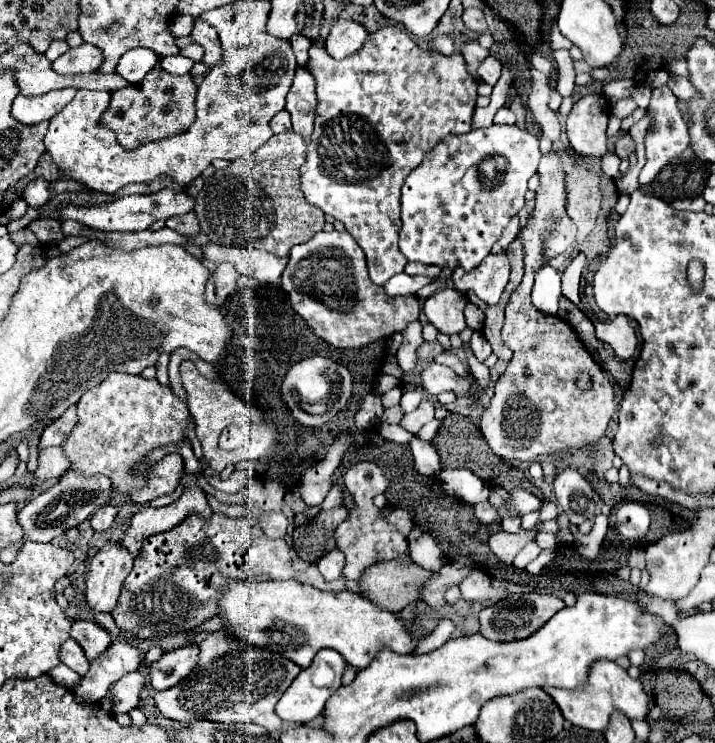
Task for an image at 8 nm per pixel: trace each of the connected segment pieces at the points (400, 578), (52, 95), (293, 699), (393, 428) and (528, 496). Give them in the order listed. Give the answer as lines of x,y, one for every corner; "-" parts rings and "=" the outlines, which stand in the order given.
406,559
406,561
390,561
390,563
378,563
374,567
370,567
362,579
360,579
360,589
362,593
376,605
386,607
390,611
402,611
408,603
414,603
420,599
420,589
422,583
426,579
430,579
434,573
422,569
420,565
416,565
414,561
=
58,89
58,91
48,91
38,97
22,97
16,95
12,103
12,117
24,125
36,125
42,121
52,119
58,111
64,109
66,103
74,99
76,91
74,89
=
332,649
318,651
314,657
314,663
308,669
300,671
296,681
286,689
286,693
276,703
276,715
280,719
294,721
294,723
306,723
306,721
318,717
322,713
328,697
342,685
340,679
342,679
344,669
346,669
346,661
342,661
342,657
338,653
334,653
=
382,421
382,423
378,425
378,433
380,433
384,439
394,441
394,443
400,443
400,445
408,445
410,439
412,439
412,435
410,435
406,429
402,429
400,425
390,425
390,423
386,423
386,421
=
516,489
516,491
512,491
510,495
512,495
512,505
514,505
516,511
520,511
520,513
538,511
540,505
542,505
542,501
540,501
536,495
532,495
532,493
528,493
528,491
522,491
522,489

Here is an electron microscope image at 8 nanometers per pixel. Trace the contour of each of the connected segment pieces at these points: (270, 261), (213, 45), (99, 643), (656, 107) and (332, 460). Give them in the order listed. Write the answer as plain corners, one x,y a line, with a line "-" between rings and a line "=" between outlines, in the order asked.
218,243
202,245
202,253
206,259
218,263
232,263
240,275
246,275
258,283
276,283
286,267
288,257
280,259
262,249
238,249
238,247
224,247
=
194,19
194,27
190,31
190,37
194,39
194,43
202,45
204,47
204,63
206,67
210,65
218,65
222,53
220,53
220,41
218,41
218,35
216,35
216,29
212,25
208,25
206,21
202,19
=
90,619
74,621
70,627
70,637
84,649
88,661
94,661
94,657
98,657
98,653
102,653
102,649
106,649
112,641
108,631
=
658,87
658,89
652,89
652,101
650,101
650,107
652,111
652,125
656,125
656,129
652,133
646,135
646,165
642,167
640,171
640,177
638,177
638,185
648,185
652,182
652,179
660,173
660,169
664,165
668,165
672,159
676,159
678,155
682,155
690,143
688,139
688,127
676,107
676,97
674,93
668,89
668,87
=
340,435
332,447
328,449
326,457
314,465
312,469
308,469
304,475
302,475
302,481
300,481
300,495
304,499
304,503
308,507
314,507
314,505
320,505
324,501
324,497
328,495
330,487
332,487
332,473
334,469
340,465
340,459
344,455
344,451
348,449
352,437
344,437

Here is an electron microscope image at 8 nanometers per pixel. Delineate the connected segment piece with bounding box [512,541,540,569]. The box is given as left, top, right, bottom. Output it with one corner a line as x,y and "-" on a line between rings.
532,541
532,543
528,543
528,545
524,545
524,549
516,555
516,559
514,559
514,567
518,567
518,569
524,569
530,561
534,561
536,557
540,555
540,547

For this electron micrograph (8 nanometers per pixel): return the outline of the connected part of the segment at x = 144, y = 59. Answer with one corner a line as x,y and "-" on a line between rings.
132,49
124,53
118,61
116,73
122,75
128,83
140,83
144,75
158,63
158,55
150,49

